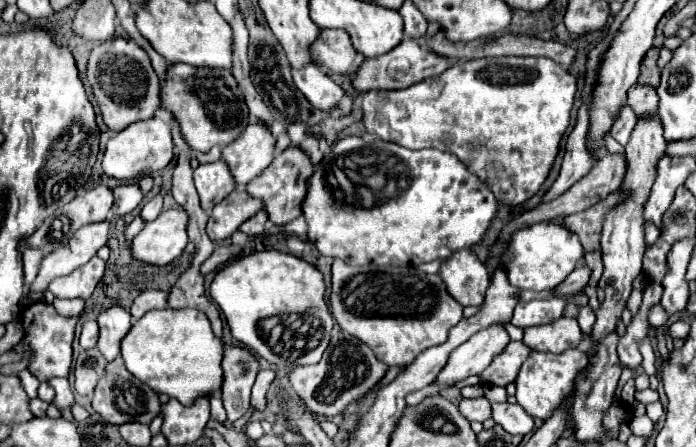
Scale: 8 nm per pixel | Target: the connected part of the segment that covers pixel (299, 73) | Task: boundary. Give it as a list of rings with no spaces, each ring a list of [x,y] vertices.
[[[308,64],[304,68],[292,68],[292,78],[296,88],[318,110],[328,112],[344,96],[342,88],[334,84],[316,64]]]

